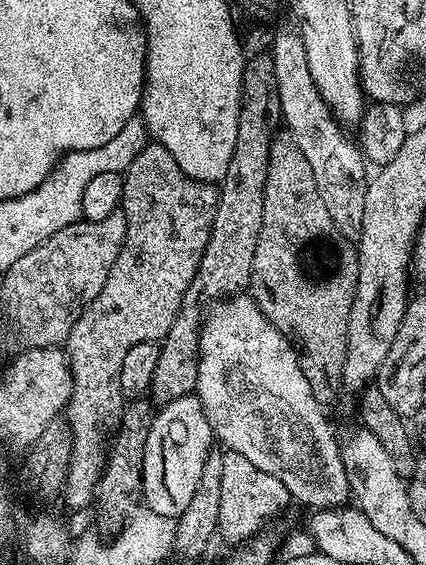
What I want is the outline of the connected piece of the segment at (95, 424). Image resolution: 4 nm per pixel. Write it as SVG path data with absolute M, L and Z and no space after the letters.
M157 142L147 143L146 148L132 158L128 171L122 176L120 210L126 216L124 246L120 246L112 270L108 270L104 290L100 290L100 294L96 294L94 301L80 314L64 345L72 374L72 394L64 409L64 419L74 436L74 453L64 489L66 504L70 508L82 508L89 500L91 503L95 499L104 467L104 448L98 445L98 436L117 421L124 403L120 390L120 362L124 362L124 354L128 354L132 346L140 342L160 342L168 334L204 254L217 205L218 188L185 176L176 166L172 154Z

